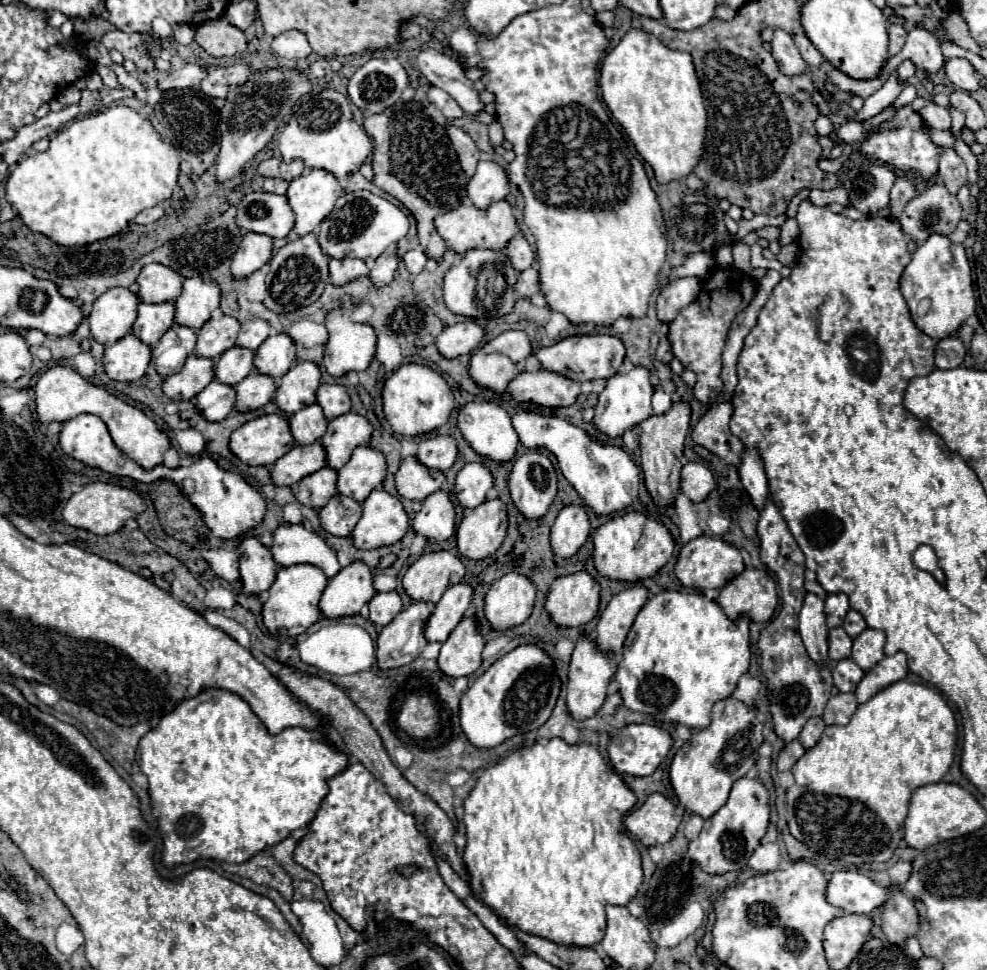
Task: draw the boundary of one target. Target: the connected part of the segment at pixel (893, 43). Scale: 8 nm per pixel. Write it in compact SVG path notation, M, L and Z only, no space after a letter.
M889 24L889 54L895 56L901 52L901 46L905 44L907 28L901 24Z

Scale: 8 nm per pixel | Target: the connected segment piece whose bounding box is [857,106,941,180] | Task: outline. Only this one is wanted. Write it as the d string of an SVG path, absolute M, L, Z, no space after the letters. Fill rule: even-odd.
M901 106L895 110L895 114L879 124L877 132L867 136L857 144L857 152L861 156L879 160L891 168L897 168L901 172L911 172L915 178L929 180L937 172L941 148L931 142L929 138L929 126L923 122L921 114L915 112L911 106Z

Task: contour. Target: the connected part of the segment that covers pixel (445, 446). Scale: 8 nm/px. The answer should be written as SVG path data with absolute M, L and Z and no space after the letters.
M435 436L419 442L417 460L429 470L449 470L457 458L457 444L451 436Z

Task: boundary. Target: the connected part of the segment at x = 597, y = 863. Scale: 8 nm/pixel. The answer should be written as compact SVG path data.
M553 738L545 746L541 742L537 742L533 746L525 746L521 750L515 750L503 762L495 764L493 768L487 768L481 774L481 778L477 780L471 794L465 798L465 818L463 818L463 822L465 822L465 828L467 828L467 846L465 846L465 852L463 852L463 866L469 874L469 884L475 892L475 896L485 906L489 906L499 918L505 918L503 922L509 928L515 926L525 934L541 936L541 938L547 938L555 944L577 946L577 948L589 948L589 946L601 942L603 936L605 936L605 906L607 904L627 906L635 898L635 894L637 894L637 890L643 882L639 850L637 850L635 842L623 830L623 816L635 806L635 802L637 802L635 794L625 786L625 782L615 774L615 770L605 764L597 746L593 746L593 744L569 746L561 738Z

